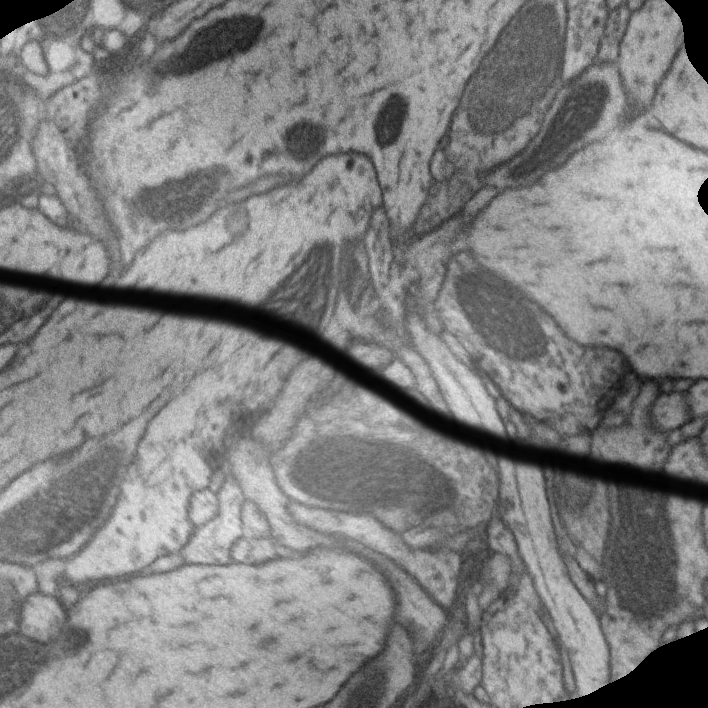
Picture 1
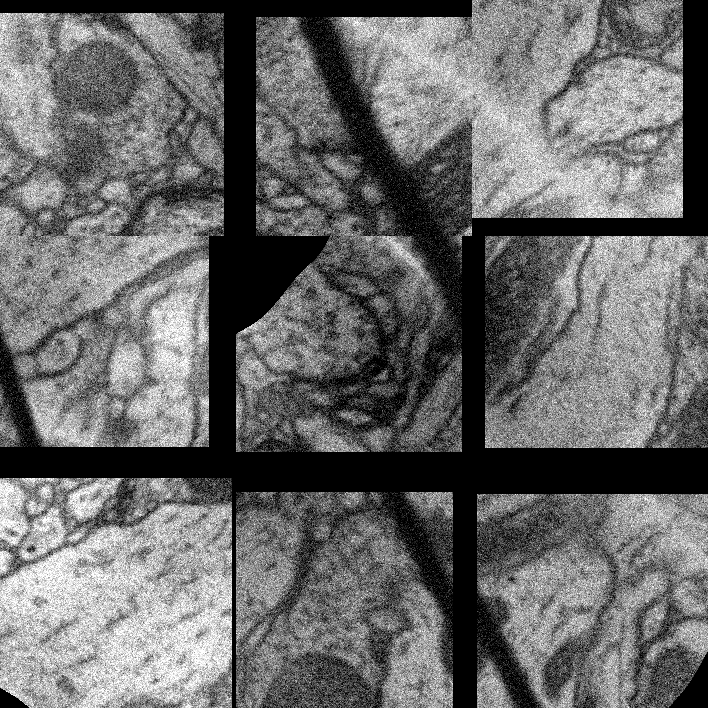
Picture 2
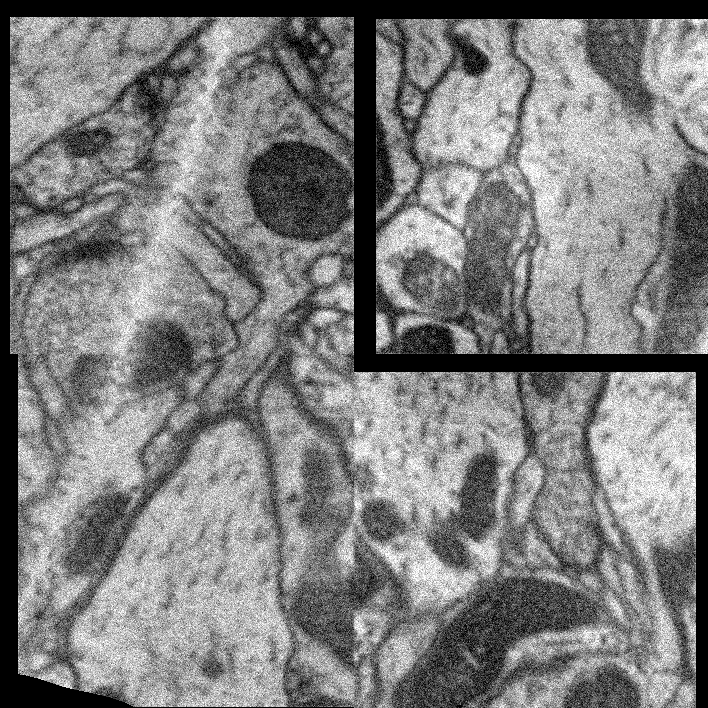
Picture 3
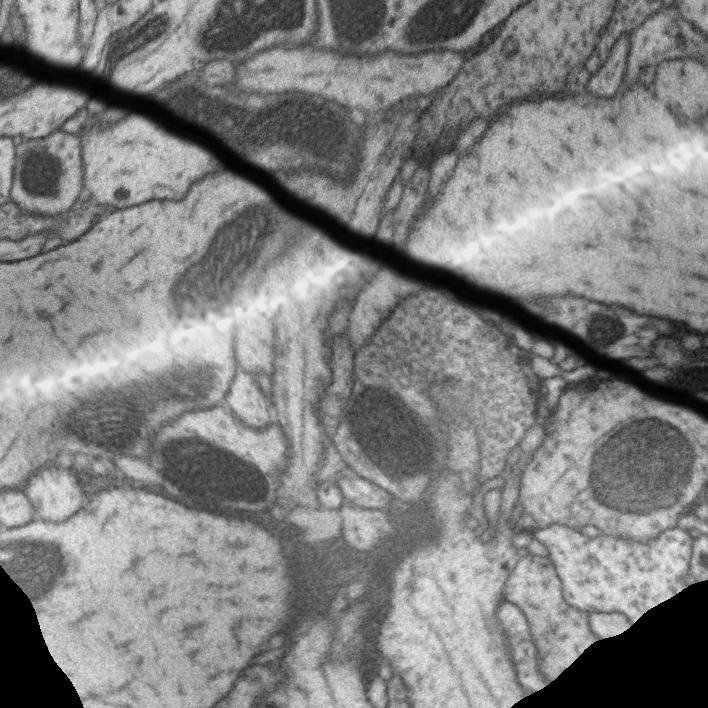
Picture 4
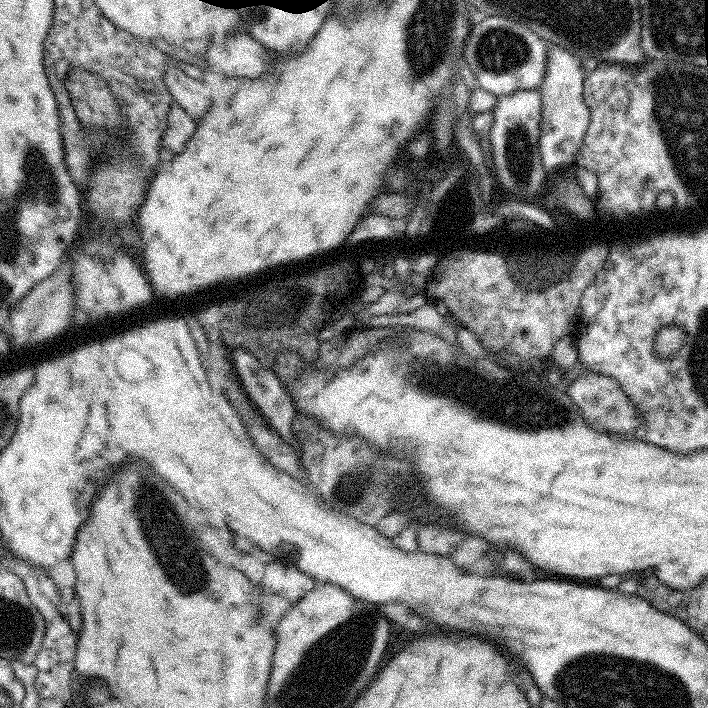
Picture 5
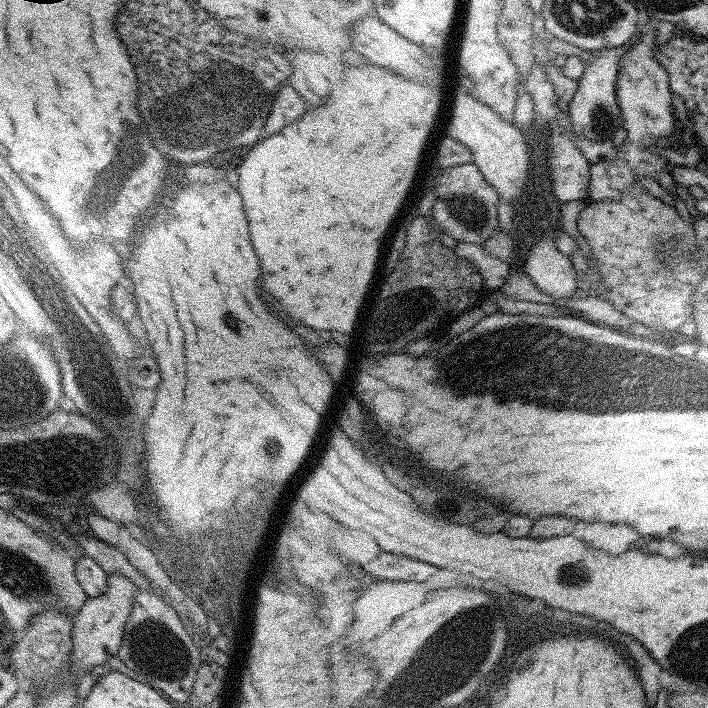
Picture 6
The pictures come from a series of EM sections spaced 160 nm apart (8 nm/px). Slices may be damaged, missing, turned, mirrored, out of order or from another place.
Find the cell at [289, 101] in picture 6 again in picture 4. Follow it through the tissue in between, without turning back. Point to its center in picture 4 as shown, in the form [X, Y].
[608, 80]

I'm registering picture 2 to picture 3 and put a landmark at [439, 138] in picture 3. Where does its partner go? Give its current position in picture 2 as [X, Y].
[646, 104]

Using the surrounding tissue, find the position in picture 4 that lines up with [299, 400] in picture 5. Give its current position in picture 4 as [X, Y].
[408, 326]

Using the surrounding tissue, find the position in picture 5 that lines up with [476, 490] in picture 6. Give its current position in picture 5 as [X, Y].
[367, 490]

